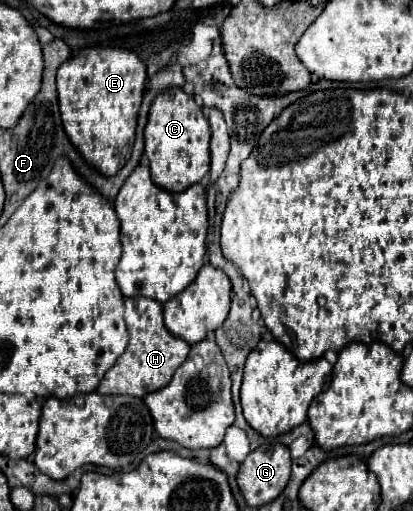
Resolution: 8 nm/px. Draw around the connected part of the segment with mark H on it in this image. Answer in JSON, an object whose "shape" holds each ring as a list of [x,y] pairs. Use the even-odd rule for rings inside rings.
{"shape":[[[147,297],[125,299],[125,323],[129,329],[127,351],[107,371],[97,391],[101,395],[143,397],[147,393],[163,389],[171,381],[177,367],[187,359],[191,347],[183,339],[167,331],[167,327],[163,325],[163,305],[155,299],[147,299]]]}

